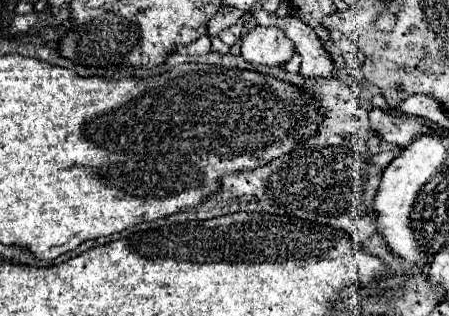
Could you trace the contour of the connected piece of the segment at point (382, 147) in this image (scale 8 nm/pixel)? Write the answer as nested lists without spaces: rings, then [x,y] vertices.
[[[369,139],[369,149],[371,149],[371,153],[381,153],[381,151],[401,151],[403,147],[399,147],[399,145],[393,145],[393,143],[387,143],[387,141],[383,141],[383,139]]]

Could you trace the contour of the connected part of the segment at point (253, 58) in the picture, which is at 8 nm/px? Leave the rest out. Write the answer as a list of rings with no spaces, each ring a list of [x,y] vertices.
[[[251,27],[241,43],[241,55],[249,63],[283,65],[291,59],[293,41],[281,27]]]

